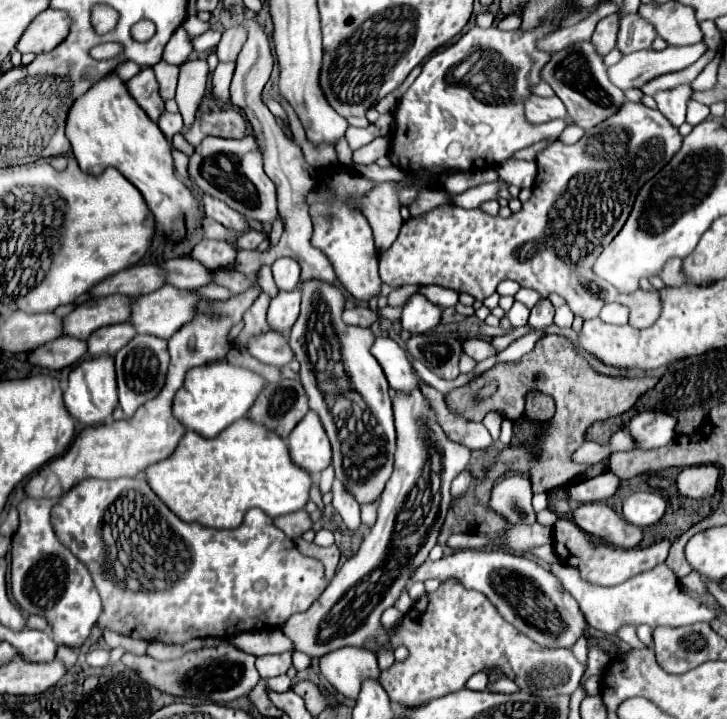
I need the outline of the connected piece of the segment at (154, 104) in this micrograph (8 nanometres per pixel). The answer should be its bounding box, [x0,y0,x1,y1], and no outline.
[128,69,164,121]

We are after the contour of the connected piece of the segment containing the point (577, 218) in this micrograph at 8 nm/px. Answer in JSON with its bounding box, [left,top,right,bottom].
[380,101,682,319]

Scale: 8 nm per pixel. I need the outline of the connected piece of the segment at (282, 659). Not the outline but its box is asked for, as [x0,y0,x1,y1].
[256,653,292,679]

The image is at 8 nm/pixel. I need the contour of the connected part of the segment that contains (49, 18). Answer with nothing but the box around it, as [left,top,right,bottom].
[16,9,72,53]

